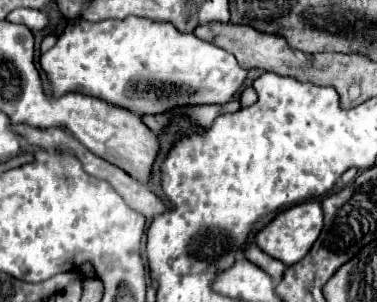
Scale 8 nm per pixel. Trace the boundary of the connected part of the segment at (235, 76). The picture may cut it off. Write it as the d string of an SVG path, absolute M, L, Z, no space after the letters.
M138 16L100 22L78 18L68 22L58 42L40 56L40 66L52 82L52 94L62 96L64 92L80 92L96 96L110 104L128 108L138 116L166 112L174 106L186 104L226 104L248 78L248 70L244 70L230 52L200 40L194 34L184 34L168 22L154 22Z

